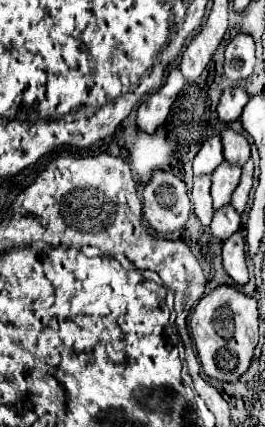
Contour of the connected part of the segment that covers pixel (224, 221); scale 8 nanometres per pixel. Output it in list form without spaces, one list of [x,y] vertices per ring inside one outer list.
[[[224,206],[214,212],[212,224],[210,224],[210,232],[214,238],[228,240],[228,236],[232,236],[238,230],[240,230],[240,214],[232,206]]]

